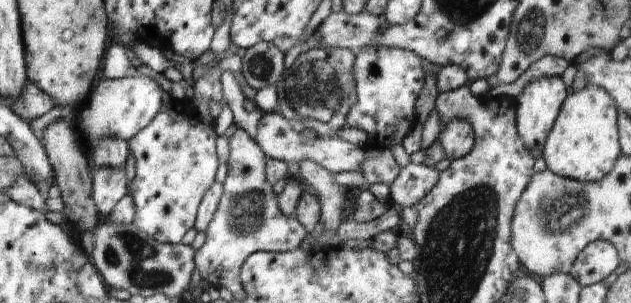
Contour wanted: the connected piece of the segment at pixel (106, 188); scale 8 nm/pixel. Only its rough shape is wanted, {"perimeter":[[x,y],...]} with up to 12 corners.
{"perimeter":[[100,167],[94,198],[105,218],[128,194],[126,169]]}

